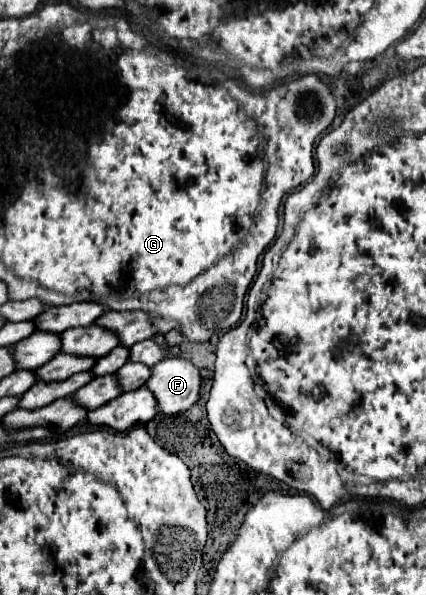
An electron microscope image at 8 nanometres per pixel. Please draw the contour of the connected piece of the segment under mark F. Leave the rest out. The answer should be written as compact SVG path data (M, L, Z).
M164 358L152 366L146 388L154 394L158 412L180 414L188 410L200 394L200 372L184 358Z

